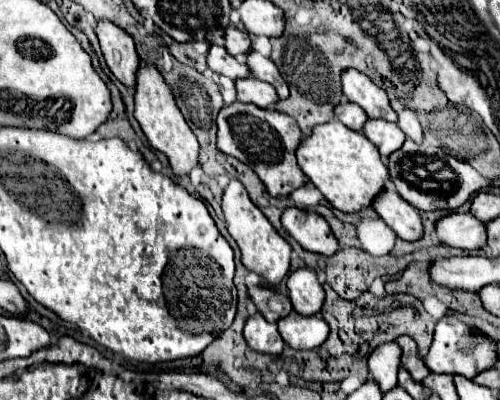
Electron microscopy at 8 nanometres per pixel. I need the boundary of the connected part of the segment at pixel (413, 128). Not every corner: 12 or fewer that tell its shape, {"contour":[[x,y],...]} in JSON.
{"contour":[[391,97],[397,125],[415,143],[423,141],[417,115]]}

